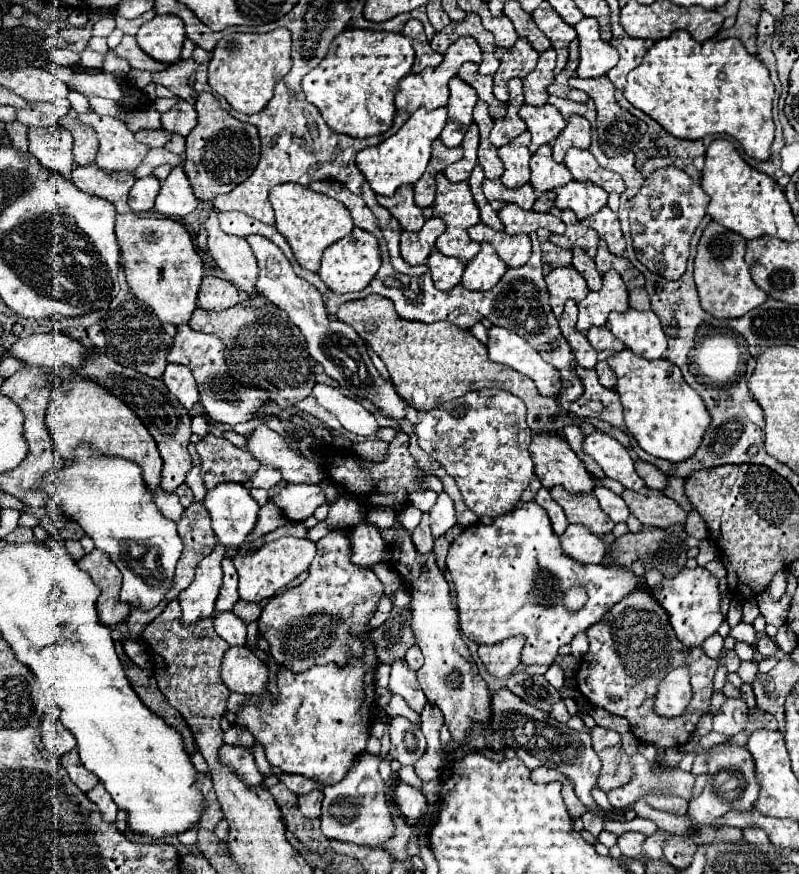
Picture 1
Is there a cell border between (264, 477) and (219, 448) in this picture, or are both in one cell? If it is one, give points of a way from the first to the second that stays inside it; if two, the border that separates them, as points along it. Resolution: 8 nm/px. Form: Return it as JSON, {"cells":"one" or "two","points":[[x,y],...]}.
{"cells":"two","points":[[243,484],[249,481],[249,479],[251,479],[253,475],[255,475],[260,465]]}

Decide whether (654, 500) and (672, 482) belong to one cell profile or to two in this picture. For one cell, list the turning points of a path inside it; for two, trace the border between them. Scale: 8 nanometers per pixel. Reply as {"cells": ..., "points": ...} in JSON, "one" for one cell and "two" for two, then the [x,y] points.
{"cells":"two","points":[[662,491],[665,495],[667,495],[667,497],[670,497],[671,499],[673,499],[673,501],[676,501],[686,512],[688,512]]}

